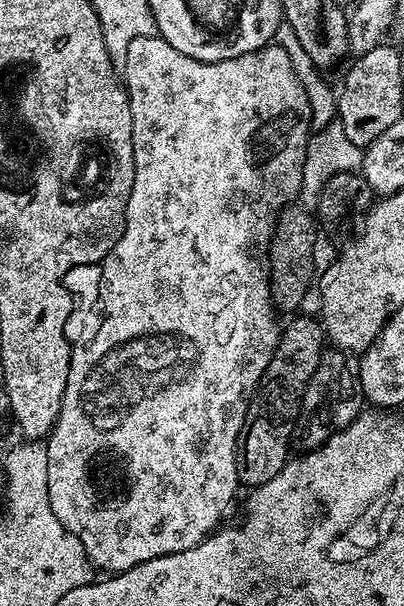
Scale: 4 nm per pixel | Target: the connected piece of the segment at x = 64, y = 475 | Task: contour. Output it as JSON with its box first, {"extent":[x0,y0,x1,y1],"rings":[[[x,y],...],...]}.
{"extent":[46,35,311,575],"rings":[[[159,35],[154,37],[139,37],[130,43],[126,50],[126,63],[122,67],[122,80],[124,87],[128,91],[130,99],[130,115],[134,119],[134,191],[130,191],[130,203],[126,207],[124,216],[124,233],[118,239],[118,243],[105,255],[102,264],[99,266],[100,281],[98,296],[95,298],[96,306],[92,309],[92,314],[84,321],[84,326],[80,329],[80,334],[74,337],[72,345],[72,358],[70,359],[70,375],[66,383],[66,391],[62,395],[60,404],[60,414],[56,420],[55,427],[46,438],[48,447],[48,486],[50,487],[50,507],[54,507],[54,515],[76,538],[86,547],[86,555],[92,560],[93,566],[97,570],[105,569],[103,572],[108,575],[125,573],[130,567],[138,567],[150,559],[165,557],[178,551],[186,551],[194,547],[205,537],[209,536],[221,524],[224,512],[232,505],[232,500],[236,497],[236,489],[240,485],[238,479],[238,467],[236,466],[236,444],[238,435],[242,431],[242,423],[246,419],[246,411],[252,402],[252,396],[256,393],[256,388],[260,385],[262,375],[274,355],[274,351],[280,342],[281,326],[276,325],[277,310],[272,303],[270,287],[268,286],[268,248],[272,242],[272,228],[276,226],[276,217],[285,205],[295,202],[300,195],[302,187],[302,171],[304,149],[307,147],[307,141],[310,136],[309,121],[311,119],[309,92],[304,89],[300,77],[295,73],[295,67],[292,61],[282,47],[275,43],[264,45],[258,51],[250,51],[246,55],[238,55],[238,59],[226,59],[218,63],[206,63],[198,59],[190,59],[182,55],[182,51],[174,51],[166,39]]]}

